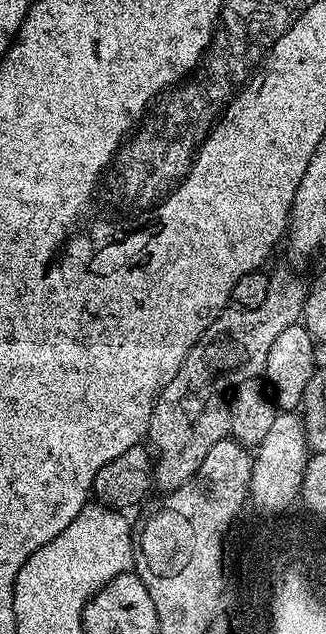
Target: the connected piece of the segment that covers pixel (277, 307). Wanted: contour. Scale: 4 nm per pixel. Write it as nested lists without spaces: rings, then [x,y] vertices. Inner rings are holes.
[[[290,273],[269,274],[268,296],[249,315],[224,311],[188,351],[172,383],[164,387],[154,405],[148,441],[156,454],[154,485],[162,491],[179,489],[196,475],[204,455],[230,437],[230,398],[240,383],[261,378],[272,342],[287,327],[299,324],[307,286]],[[242,316],[242,317],[237,317]],[[158,452],[158,453],[157,453]]]

